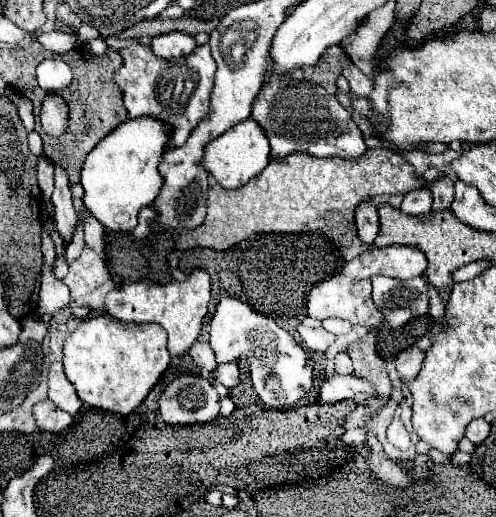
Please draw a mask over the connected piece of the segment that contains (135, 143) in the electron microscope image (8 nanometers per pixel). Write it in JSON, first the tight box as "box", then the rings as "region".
{"box":[81,118,171,232],"region":[[[137,118],[137,120],[127,120],[117,130],[107,134],[85,158],[83,170],[81,170],[81,186],[83,186],[83,204],[87,212],[97,218],[105,230],[109,232],[129,232],[137,226],[137,214],[143,206],[149,206],[163,184],[163,178],[159,176],[159,160],[165,154],[165,142],[169,140],[171,128],[155,118]]]}

